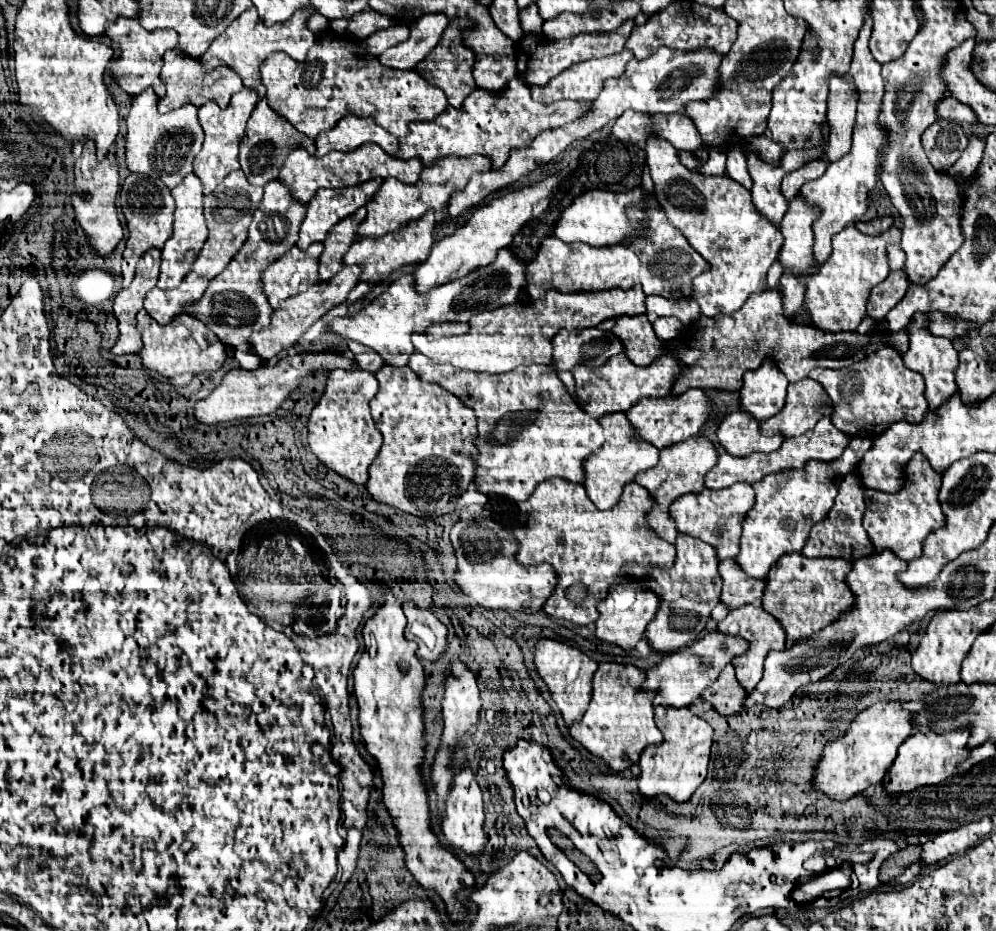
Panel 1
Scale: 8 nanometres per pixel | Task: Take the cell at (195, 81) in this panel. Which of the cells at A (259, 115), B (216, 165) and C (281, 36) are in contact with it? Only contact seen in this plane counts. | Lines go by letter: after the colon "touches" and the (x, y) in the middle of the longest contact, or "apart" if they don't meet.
A: apart
B: touches (218, 104)
C: touches (223, 65)

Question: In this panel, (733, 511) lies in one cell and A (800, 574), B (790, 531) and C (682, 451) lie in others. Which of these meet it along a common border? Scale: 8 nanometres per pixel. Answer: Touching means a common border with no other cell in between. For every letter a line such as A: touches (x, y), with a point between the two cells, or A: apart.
A: apart
B: touches (744, 518)
C: touches (670, 512)

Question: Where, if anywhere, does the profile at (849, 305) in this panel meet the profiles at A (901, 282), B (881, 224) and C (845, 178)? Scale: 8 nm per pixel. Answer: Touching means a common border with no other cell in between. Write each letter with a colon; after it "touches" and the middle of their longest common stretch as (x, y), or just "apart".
A: touches (873, 289)
B: touches (870, 234)
C: touches (825, 259)

